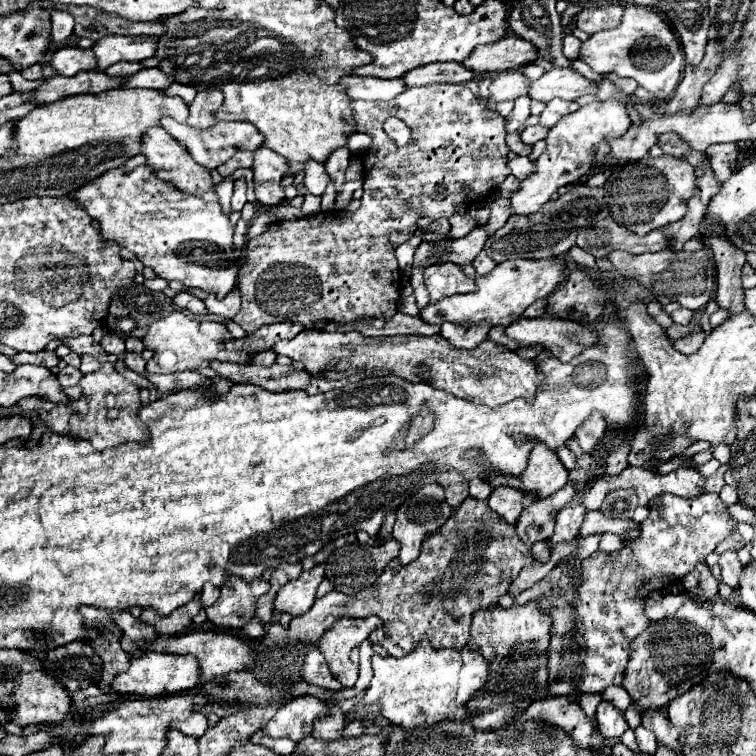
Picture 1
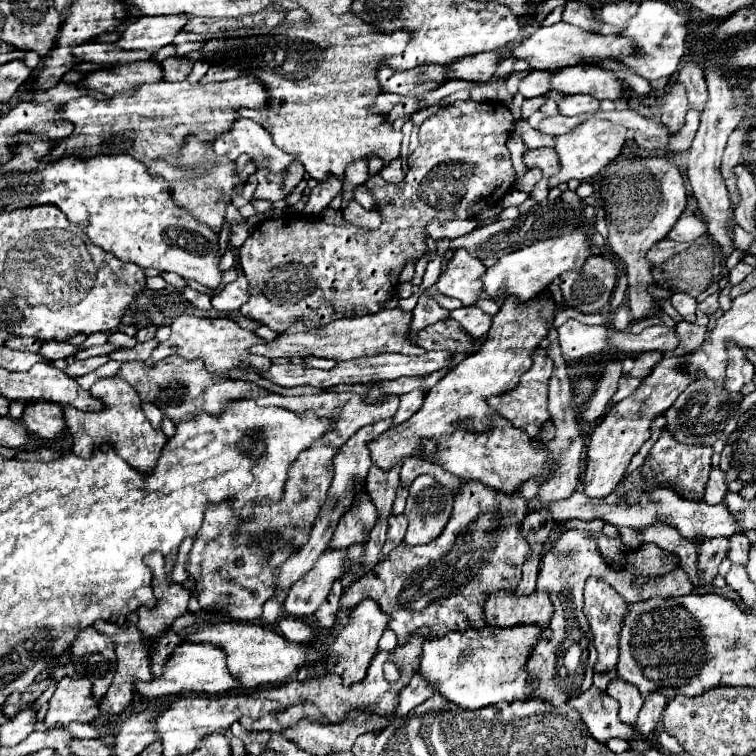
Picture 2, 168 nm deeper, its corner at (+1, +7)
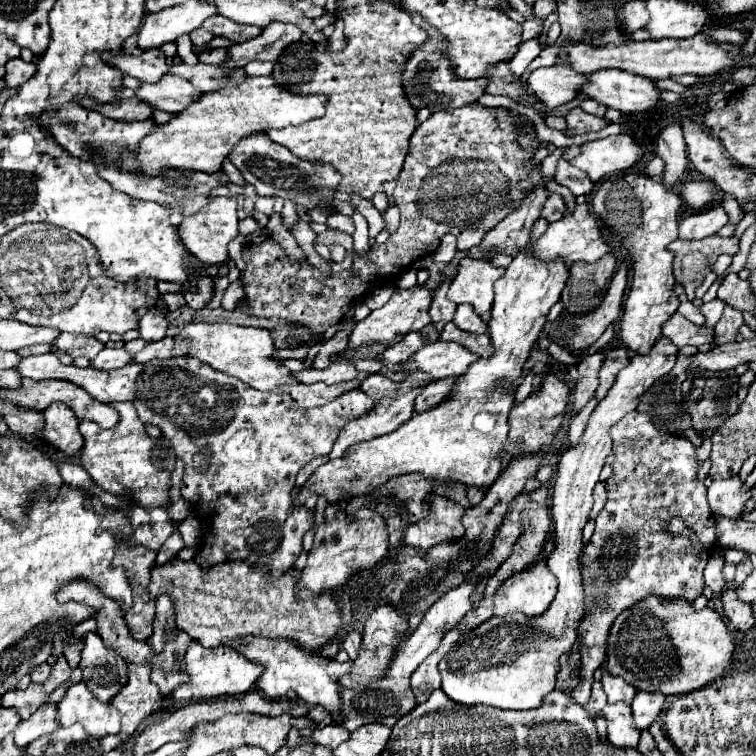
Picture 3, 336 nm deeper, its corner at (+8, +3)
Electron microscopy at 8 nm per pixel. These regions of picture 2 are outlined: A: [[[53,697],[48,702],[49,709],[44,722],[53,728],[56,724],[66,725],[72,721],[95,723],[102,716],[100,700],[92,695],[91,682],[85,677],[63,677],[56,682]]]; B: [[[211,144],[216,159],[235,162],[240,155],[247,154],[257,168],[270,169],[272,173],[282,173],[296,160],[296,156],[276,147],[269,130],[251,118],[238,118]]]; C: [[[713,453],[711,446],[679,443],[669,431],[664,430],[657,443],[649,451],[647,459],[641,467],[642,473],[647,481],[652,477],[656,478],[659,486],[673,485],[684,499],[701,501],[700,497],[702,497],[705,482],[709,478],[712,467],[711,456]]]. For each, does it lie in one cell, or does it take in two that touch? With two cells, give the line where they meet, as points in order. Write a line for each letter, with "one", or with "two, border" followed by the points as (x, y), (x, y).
A: one
B: one
C: one

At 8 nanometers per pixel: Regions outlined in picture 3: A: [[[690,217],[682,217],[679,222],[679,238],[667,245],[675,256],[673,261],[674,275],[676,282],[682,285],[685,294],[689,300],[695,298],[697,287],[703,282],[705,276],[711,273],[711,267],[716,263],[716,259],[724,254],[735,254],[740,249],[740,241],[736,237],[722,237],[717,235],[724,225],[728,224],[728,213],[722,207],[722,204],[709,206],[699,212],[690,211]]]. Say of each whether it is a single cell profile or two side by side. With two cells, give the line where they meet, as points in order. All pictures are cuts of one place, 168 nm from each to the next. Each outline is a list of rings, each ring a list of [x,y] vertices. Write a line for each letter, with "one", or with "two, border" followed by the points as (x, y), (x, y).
A: two, border (716, 235), (712, 234), (692, 239), (679, 238)

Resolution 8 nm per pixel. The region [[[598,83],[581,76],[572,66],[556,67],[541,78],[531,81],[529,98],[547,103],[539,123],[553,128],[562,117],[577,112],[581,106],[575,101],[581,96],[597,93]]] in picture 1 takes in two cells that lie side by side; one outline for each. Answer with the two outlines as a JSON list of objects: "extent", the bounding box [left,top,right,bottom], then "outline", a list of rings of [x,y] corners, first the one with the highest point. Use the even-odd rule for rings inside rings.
[{"extent":[529,66,598,102],"outline":[[[572,66],[556,67],[541,78],[531,81],[529,98],[550,102],[554,98],[575,101],[581,96],[597,93],[598,83],[581,76]]]},{"extent":[539,98,581,129],"outline":[[[554,98],[547,103],[545,110],[540,114],[539,123],[544,125],[544,127],[552,129],[562,117],[577,112],[580,108],[581,106],[576,101]]]}]

